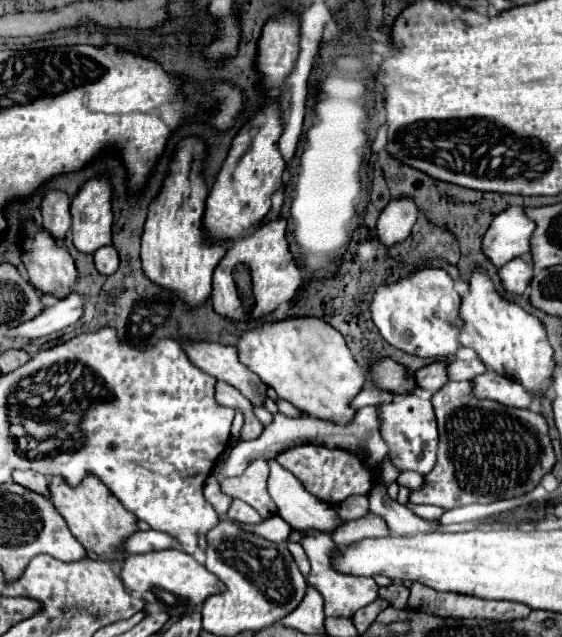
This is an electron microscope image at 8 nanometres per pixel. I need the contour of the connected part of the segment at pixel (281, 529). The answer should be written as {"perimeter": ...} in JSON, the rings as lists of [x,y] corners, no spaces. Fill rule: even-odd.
{"perimeter":[[[273,515],[273,517],[259,523],[254,528],[250,528],[247,524],[242,524],[239,522],[235,523],[240,528],[253,531],[257,535],[274,543],[285,541],[292,531],[291,526],[278,515]]]}

